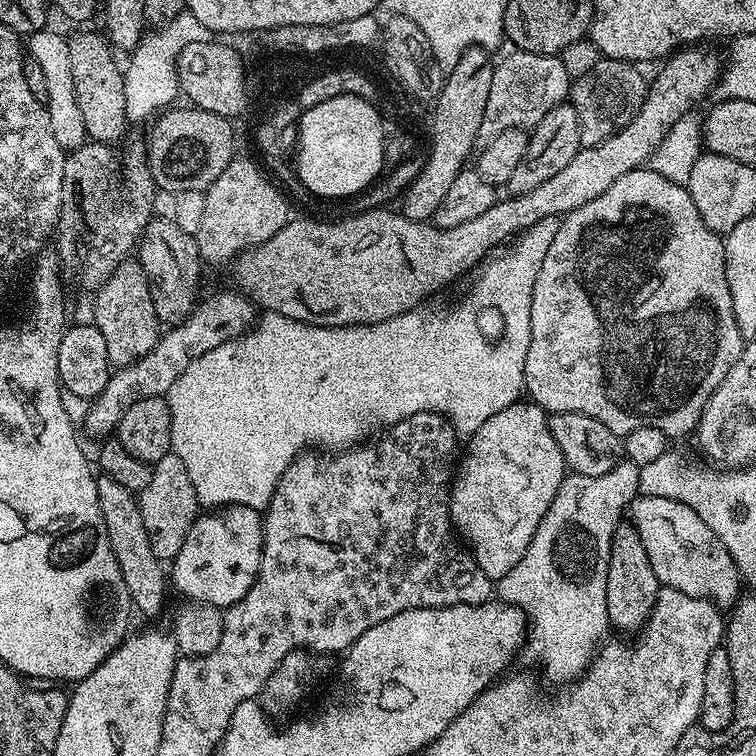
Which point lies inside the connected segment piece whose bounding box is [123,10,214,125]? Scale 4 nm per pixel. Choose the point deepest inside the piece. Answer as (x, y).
(151, 84)

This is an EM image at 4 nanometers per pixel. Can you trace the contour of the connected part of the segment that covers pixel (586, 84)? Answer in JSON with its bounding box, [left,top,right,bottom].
[570,58,649,146]

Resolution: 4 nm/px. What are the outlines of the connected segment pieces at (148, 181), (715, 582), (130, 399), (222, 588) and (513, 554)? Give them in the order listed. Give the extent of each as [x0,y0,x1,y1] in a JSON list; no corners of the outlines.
[[58,142,158,290],[630,495,742,610],[84,292,258,438],[170,504,264,610],[448,402,566,582]]

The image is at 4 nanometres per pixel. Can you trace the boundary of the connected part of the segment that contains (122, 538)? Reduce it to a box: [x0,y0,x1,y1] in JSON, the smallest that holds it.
[96,474,170,616]

